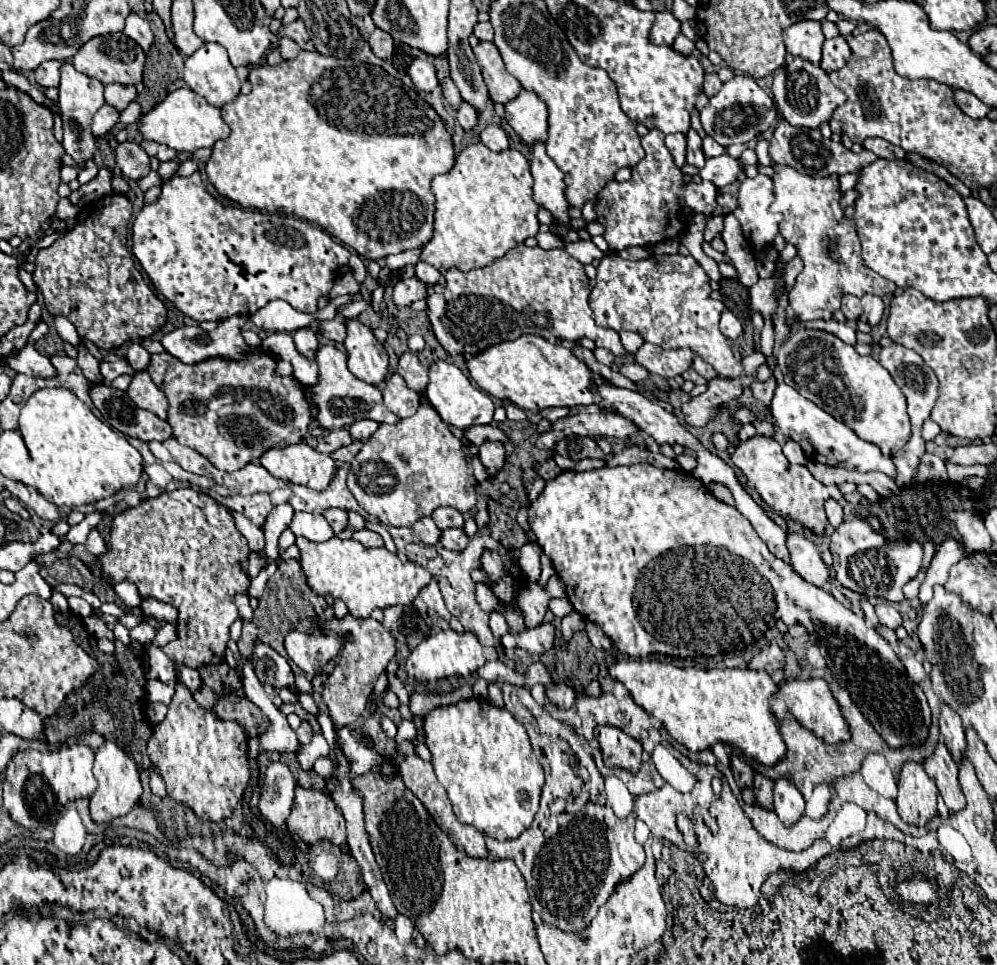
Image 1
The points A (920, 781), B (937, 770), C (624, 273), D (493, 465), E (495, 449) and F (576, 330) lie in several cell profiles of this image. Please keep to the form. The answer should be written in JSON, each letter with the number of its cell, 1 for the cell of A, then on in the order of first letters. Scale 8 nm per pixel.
{"A":1,"B":2,"C":3,"D":4,"E":4,"F":5}

